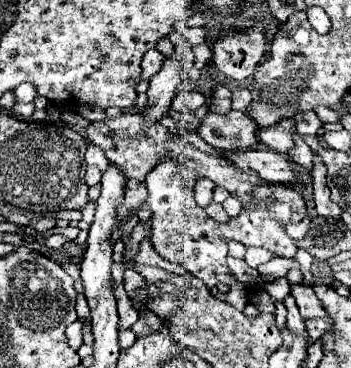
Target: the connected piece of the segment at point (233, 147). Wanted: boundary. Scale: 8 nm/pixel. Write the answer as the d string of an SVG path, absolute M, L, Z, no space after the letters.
M230 110L228 114L204 116L198 136L224 152L240 152L260 142L260 126L248 114Z

